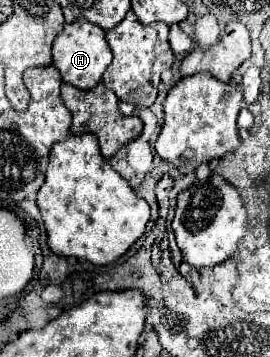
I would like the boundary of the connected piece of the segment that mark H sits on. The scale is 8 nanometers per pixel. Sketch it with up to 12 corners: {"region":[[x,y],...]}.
{"region":[[77,18],[53,42],[65,82],[95,88],[111,64],[105,30]]}

